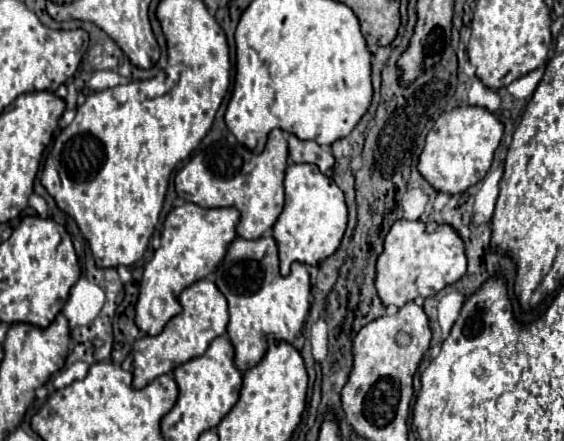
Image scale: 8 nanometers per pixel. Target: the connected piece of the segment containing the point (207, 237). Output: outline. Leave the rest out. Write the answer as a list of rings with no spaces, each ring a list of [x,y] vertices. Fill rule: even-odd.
[[[195,203],[175,207],[167,215],[161,233],[161,247],[145,265],[141,293],[135,307],[135,323],[143,333],[159,335],[159,331],[163,331],[163,327],[181,313],[181,291],[195,281],[215,273],[215,267],[219,267],[219,263],[223,261],[223,251],[227,251],[227,243],[237,237],[239,219],[241,215],[235,207],[203,209]]]

